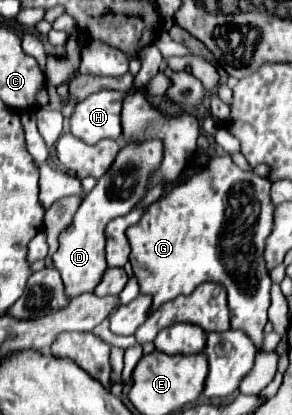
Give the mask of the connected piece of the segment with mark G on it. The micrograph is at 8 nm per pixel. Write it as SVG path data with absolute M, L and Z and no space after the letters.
M223 154L223 156L215 156L207 168L203 172L197 172L195 176L191 176L185 184L173 188L169 192L169 196L165 196L163 200L157 200L155 204L149 206L149 210L145 212L145 218L141 218L135 226L129 226L127 228L127 238L131 242L131 264L133 264L133 272L137 276L137 282L139 282L139 294L145 294L145 296L151 296L153 304L149 308L149 314L153 314L161 304L177 298L179 294L189 294L193 292L199 284L203 282L219 282L227 288L227 296L229 296L229 310L231 310L231 328L241 328L243 332L247 332L247 336L255 342L255 346L259 348L259 344L263 342L265 334L263 334L263 326L267 324L267 308L269 308L269 292L271 292L271 278L269 278L269 272L265 268L265 258L263 258L263 250L265 250L265 240L269 238L271 230L273 230L273 212L275 212L275 206L271 202L271 182L267 178L261 178L253 172L245 172L241 170L229 154Z

